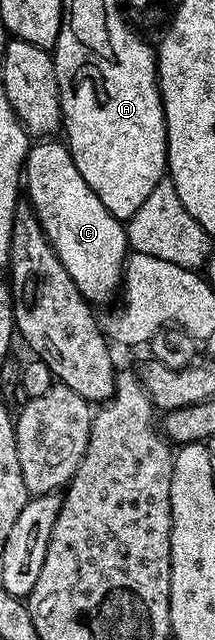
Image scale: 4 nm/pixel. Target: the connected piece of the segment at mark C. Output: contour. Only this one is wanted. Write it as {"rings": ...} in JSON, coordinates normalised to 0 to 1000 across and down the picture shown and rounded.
{"rings":[[[279,217],[172,219],[135,231],[130,247],[112,250],[102,283],[121,291],[130,319],[177,336],[177,348],[195,348],[214,361],[214,373],[233,373],[270,405],[288,405],[288,417],[326,423],[326,436],[344,436],[363,455],[447,480],[530,469],[535,464],[544,469],[577,436],[577,411],[605,400],[595,359],[581,347],[512,336],[512,330],[474,323],[474,311],[456,311],[456,305],[419,298],[419,286],[400,286],[400,280],[381,280],[381,272],[363,269],[363,261],[344,261],[344,248],[312,225]]]}

